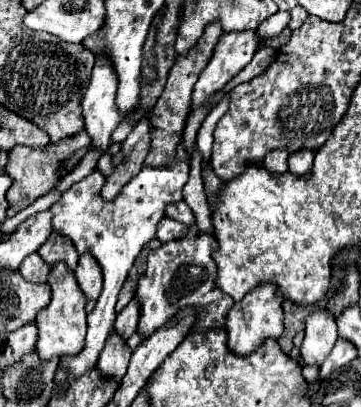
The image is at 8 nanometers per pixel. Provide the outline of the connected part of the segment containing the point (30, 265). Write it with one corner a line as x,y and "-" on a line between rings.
30,254
24,262
22,262
22,266
20,266
20,270
18,270
20,274
22,274
22,278
26,278
28,282
46,282
48,280
48,274
50,274
50,266
46,266
46,262
38,256
38,254

